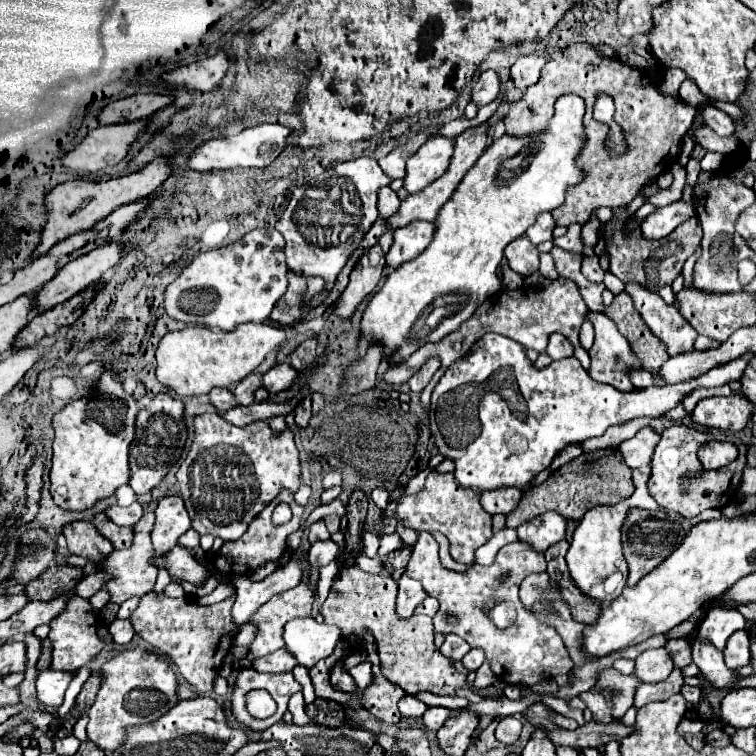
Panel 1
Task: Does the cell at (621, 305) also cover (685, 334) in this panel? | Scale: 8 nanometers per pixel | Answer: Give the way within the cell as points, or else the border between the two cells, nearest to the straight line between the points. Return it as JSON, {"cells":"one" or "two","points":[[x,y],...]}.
{"cells":"two","points":[[625,291],[629,294],[629,297],[632,297],[635,309],[644,319],[648,328],[664,342],[671,357]]}

